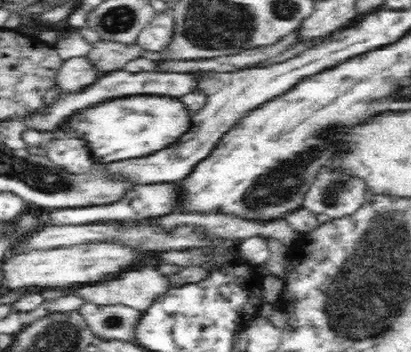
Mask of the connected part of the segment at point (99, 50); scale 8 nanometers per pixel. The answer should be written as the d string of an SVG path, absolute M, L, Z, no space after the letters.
M100 39L87 56L96 69L101 74L105 74L122 70L126 63L137 57L142 57L142 55L144 55L144 48L137 42L112 45L108 40Z

